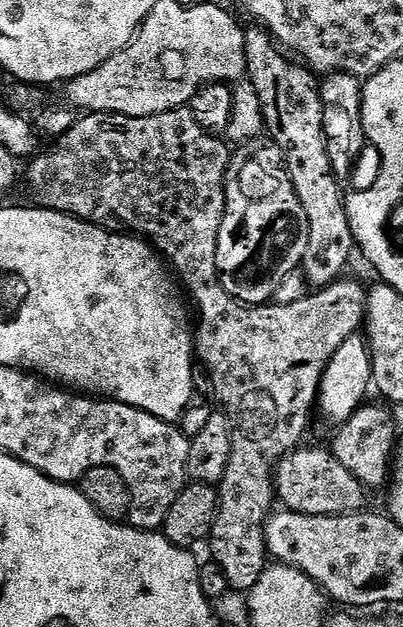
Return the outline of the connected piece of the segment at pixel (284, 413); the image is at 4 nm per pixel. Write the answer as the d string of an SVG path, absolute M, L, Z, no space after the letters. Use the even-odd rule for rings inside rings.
M188 107L172 108L170 112L163 114L151 114L143 118L131 118L130 116L116 116L110 112L91 112L77 118L74 124L66 133L56 137L54 146L50 152L42 151L32 157L29 164L29 188L33 191L33 196L38 205L42 208L54 208L56 212L67 212L71 216L77 216L80 220L85 220L88 224L97 224L100 228L108 228L111 232L124 232L134 236L140 236L143 240L148 240L158 253L167 261L168 267L175 273L176 279L185 283L185 288L189 291L189 296L193 299L193 304L197 307L197 324L195 320L195 356L203 367L209 371L209 380L213 383L213 392L217 395L220 407L225 416L228 417L232 425L233 449L230 452L230 461L227 462L226 473L223 474L219 483L219 511L217 520L213 524L211 541L213 540L213 554L211 560L222 568L226 576L228 587L233 592L248 594L259 582L261 575L265 573L267 567L267 549L265 546L265 521L269 519L275 508L275 469L278 460L285 456L302 443L301 431L309 424L309 411L314 411L317 403L317 391L321 385L323 374L335 354L335 350L346 341L347 338L356 335L365 318L365 304L368 296L365 286L361 286L355 280L345 280L339 278L322 289L310 293L299 302L279 304L276 302L266 302L260 306L253 307L242 304L221 284L221 279L217 273L217 231L223 222L225 213L225 171L229 168L230 149L225 149L226 141L219 140L214 133L204 129L199 122L193 120L193 116ZM229 307L237 307L237 320L241 324L233 324L229 317Z

